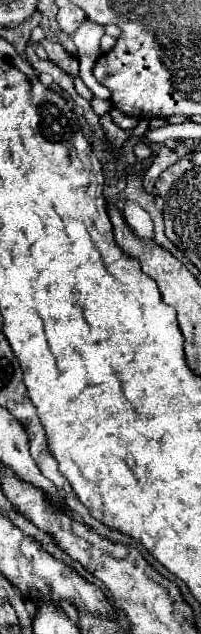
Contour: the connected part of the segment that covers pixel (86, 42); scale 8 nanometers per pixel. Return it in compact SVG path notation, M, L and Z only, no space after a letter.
M85 20L83 26L79 26L79 30L73 34L73 42L77 46L77 54L79 54L79 76L83 78L85 86L97 96L97 98L103 98L107 102L111 102L111 92L99 84L93 76L93 66L95 66L95 60L101 56L101 48L99 48L99 42L105 34L105 28L103 26L97 26L95 22L89 22Z

